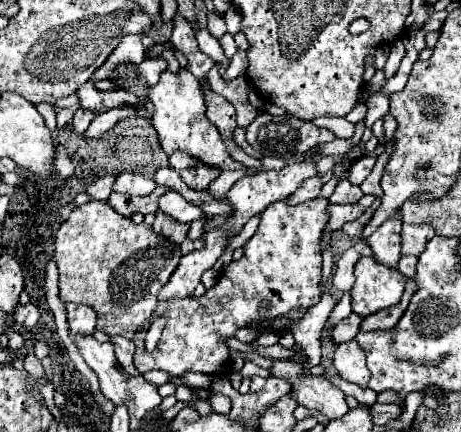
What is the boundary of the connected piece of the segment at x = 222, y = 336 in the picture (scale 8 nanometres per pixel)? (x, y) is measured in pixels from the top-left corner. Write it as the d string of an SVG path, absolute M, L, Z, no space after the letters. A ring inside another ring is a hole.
M313 199L301 205L287 205L287 201L277 201L271 203L263 213L261 213L261 223L257 233L247 241L247 245L243 247L245 253L239 261L231 261L219 275L217 283L203 295L203 297L185 297L179 301L167 301L167 303L157 303L155 307L155 315L151 319L157 319L159 315L163 315L167 319L167 327L163 327L163 335L159 337L159 343L155 345L155 351L147 351L143 347L143 339L147 333L147 327L143 327L143 331L139 331L139 335L135 335L133 343L135 343L135 367L141 373L153 371L153 369L161 369L167 371L171 377L179 377L187 371L197 371L197 373L207 373L207 375L219 375L219 373L227 373L229 369L229 347L227 347L227 339L233 337L239 329L247 327L249 323L257 323L257 321L265 321L265 319L275 319L275 317L283 317L287 313L291 313L293 309L301 309L301 307L313 307L315 303L319 303L321 295L319 295L319 281L321 281L321 247L319 247L319 239L321 233L327 225L327 205L329 201L325 199ZM263 301L267 301L267 311L261 309Z

